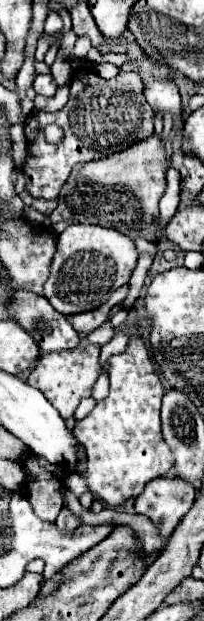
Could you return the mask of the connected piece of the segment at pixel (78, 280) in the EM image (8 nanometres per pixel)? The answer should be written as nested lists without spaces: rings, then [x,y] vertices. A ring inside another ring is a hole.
[[[68,225],[58,235],[50,277],[44,283],[44,295],[50,305],[64,315],[92,311],[106,303],[114,289],[128,283],[136,259],[138,251],[134,241],[120,231],[100,225]]]

